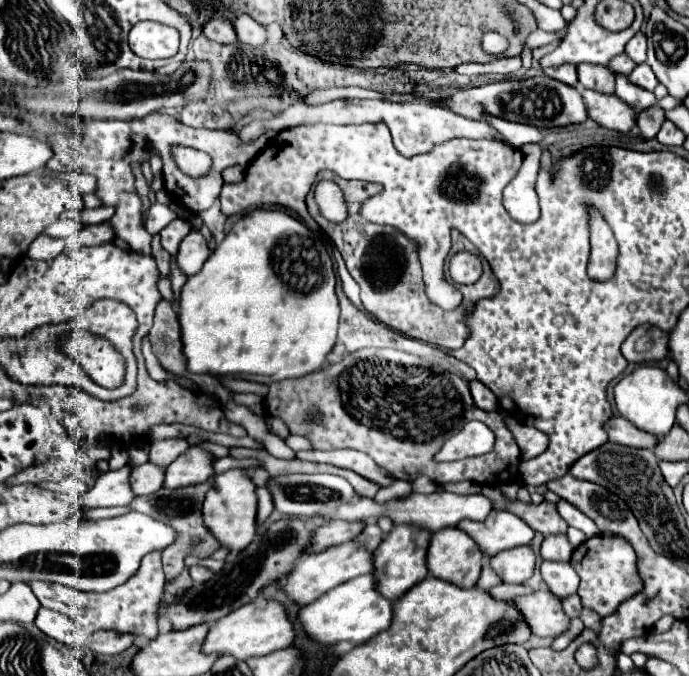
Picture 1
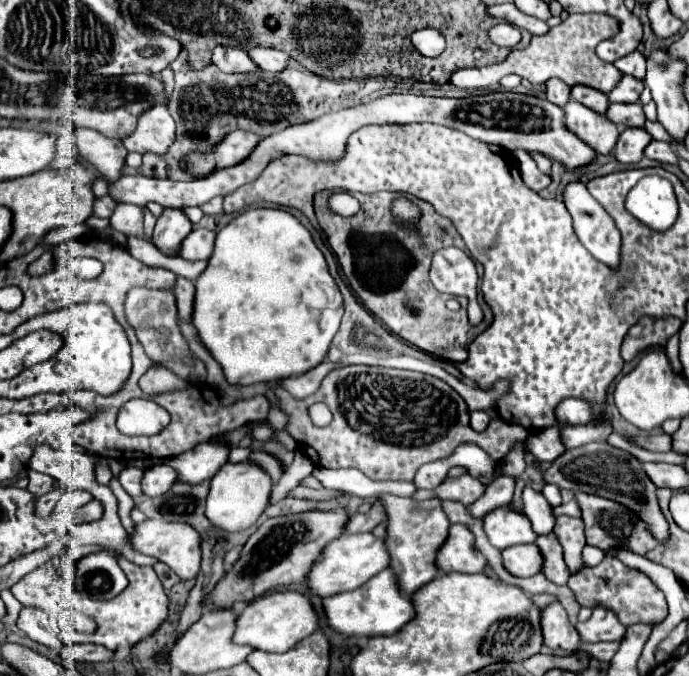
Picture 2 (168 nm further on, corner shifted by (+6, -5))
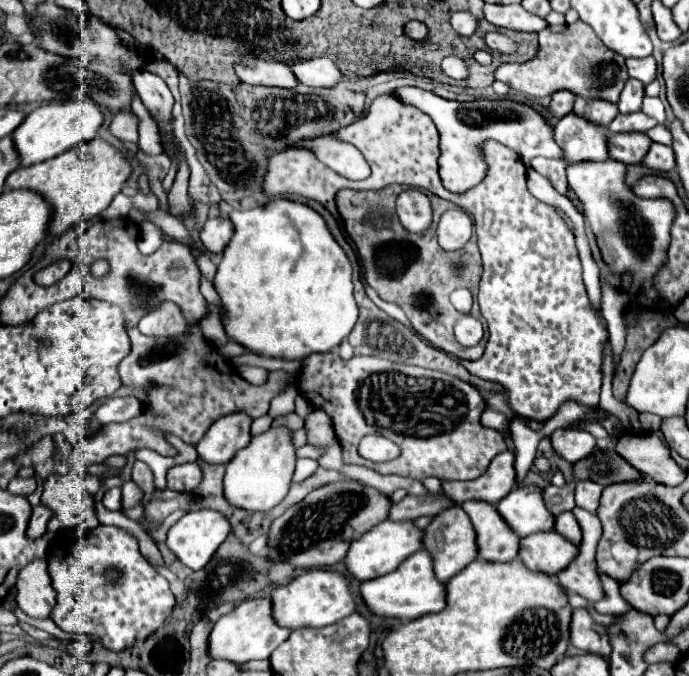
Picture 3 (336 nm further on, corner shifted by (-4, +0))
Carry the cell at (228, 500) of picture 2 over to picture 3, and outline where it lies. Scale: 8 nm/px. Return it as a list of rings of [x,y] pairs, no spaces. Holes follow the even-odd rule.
[[[270,428],[264,434],[254,436],[246,448],[236,452],[236,456],[226,464],[224,476],[224,498],[228,504],[234,508],[246,508],[248,512],[270,512],[284,500],[296,464],[294,446],[290,440],[290,430]]]

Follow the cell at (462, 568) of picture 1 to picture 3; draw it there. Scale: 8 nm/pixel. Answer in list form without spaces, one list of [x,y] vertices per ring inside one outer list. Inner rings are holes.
[[[464,502],[464,512],[470,516],[476,530],[478,558],[488,562],[508,562],[518,554],[520,538],[506,526],[496,508],[486,502]]]

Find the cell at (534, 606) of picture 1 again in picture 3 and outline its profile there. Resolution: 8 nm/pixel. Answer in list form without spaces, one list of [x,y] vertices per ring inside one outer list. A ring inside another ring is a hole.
[[[576,608],[572,612],[570,644],[584,652],[592,652],[592,654],[600,654],[600,656],[610,656],[610,652],[612,652],[604,626],[592,622],[590,614],[584,608]]]

